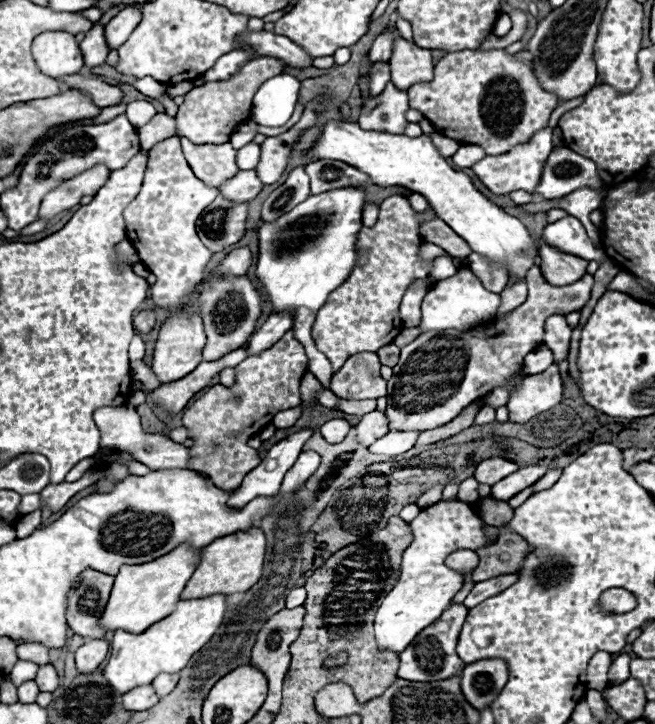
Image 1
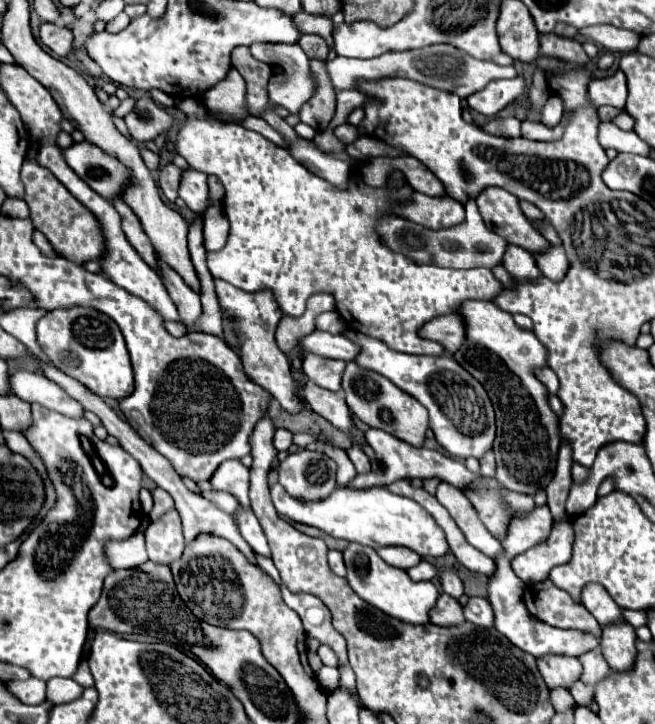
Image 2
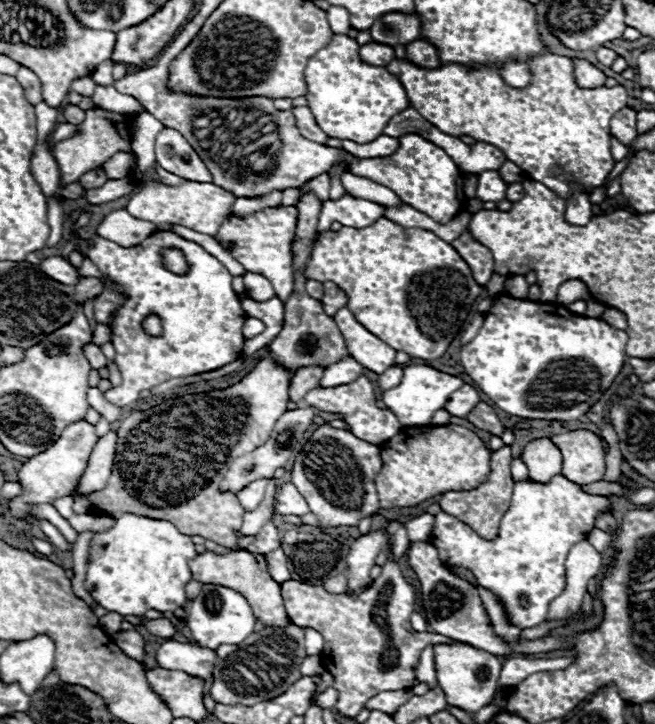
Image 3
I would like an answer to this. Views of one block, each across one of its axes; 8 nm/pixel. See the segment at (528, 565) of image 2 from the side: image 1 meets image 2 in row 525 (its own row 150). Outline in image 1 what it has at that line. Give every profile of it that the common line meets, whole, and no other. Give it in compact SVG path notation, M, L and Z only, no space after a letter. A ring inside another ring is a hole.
M554 148L548 156L542 184L538 184L538 194L546 200L562 198L578 188L592 188L600 194L608 194L608 186L598 176L596 164L570 148Z

